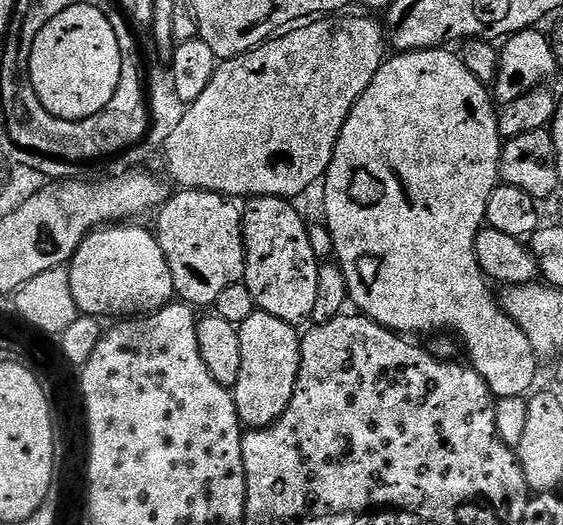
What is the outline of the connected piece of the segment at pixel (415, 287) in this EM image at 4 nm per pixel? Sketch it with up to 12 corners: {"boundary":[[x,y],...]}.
{"boundary":[[446,47],[384,59],[323,216],[358,311],[541,360],[477,262],[504,141]]}

